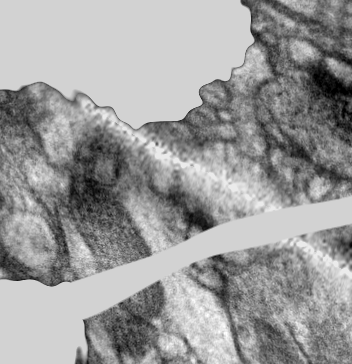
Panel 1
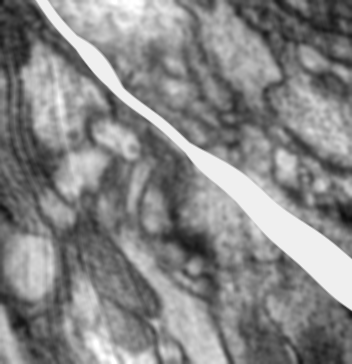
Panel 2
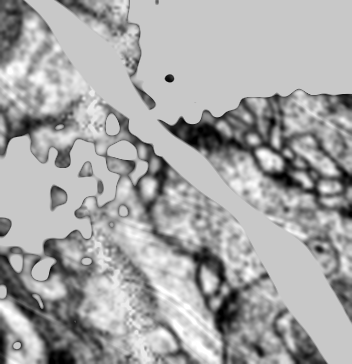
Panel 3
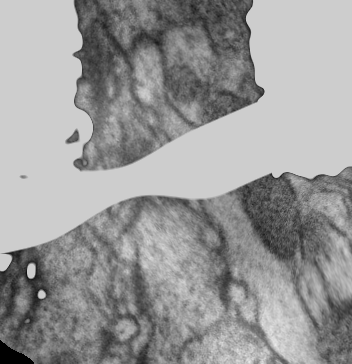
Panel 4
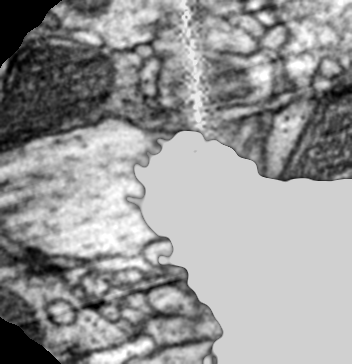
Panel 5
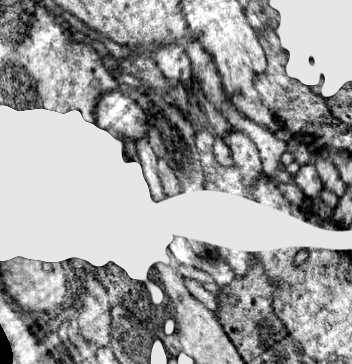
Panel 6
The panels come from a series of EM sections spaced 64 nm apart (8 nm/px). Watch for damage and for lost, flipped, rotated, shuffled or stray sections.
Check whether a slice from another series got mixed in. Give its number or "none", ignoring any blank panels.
5

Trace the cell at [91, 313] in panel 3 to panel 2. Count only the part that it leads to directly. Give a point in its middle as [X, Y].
[99, 348]

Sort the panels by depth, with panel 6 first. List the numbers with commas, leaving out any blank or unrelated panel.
6, 2, 1, 4, 3

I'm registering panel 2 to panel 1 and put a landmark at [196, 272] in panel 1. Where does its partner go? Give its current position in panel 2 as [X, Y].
[189, 282]

